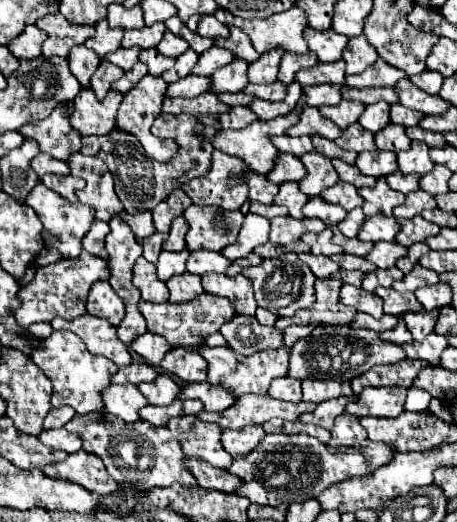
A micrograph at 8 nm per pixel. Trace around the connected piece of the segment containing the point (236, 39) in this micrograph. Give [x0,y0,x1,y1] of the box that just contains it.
[215,27,259,63]

